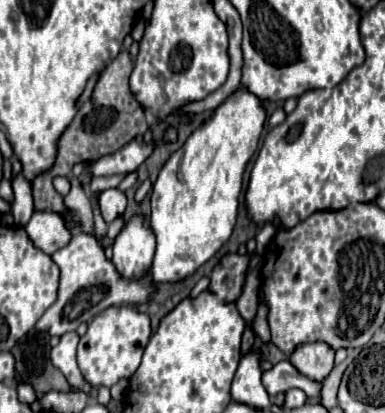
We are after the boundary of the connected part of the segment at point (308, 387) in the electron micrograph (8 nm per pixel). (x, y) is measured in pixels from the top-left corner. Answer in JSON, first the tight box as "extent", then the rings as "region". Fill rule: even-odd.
{"extent":[262,359,320,397],"region":[[[284,359],[284,361],[276,363],[272,369],[264,371],[262,373],[262,385],[270,397],[278,395],[282,391],[294,389],[294,387],[308,391],[308,397],[316,397],[320,391],[320,383],[302,375],[288,359]]]}

